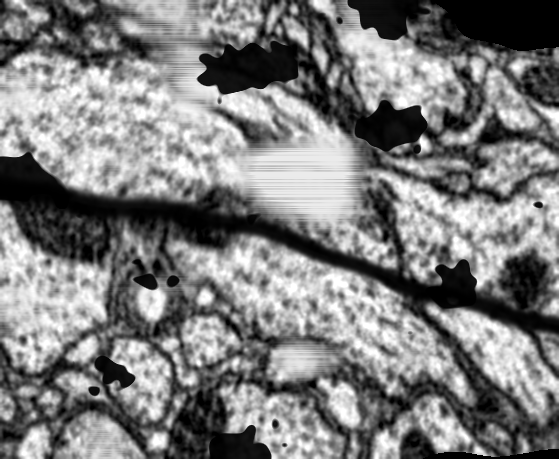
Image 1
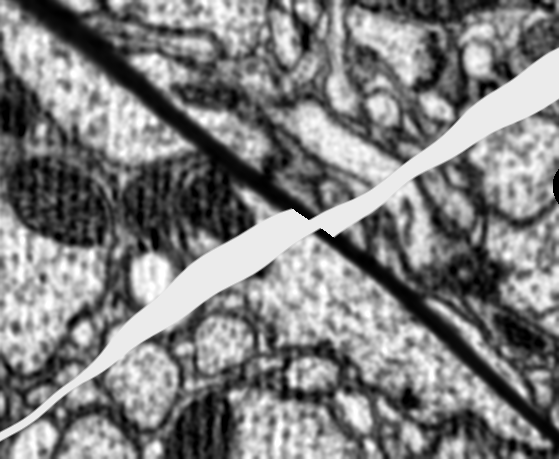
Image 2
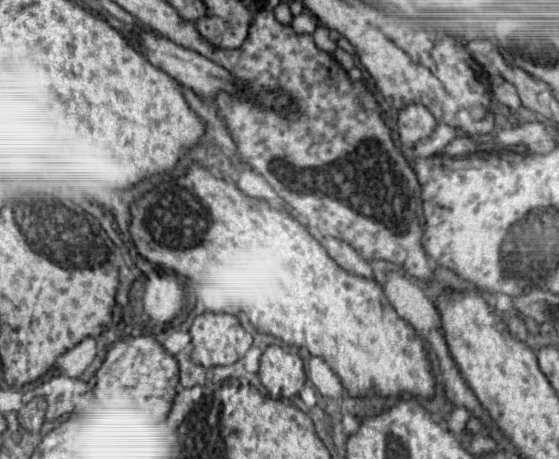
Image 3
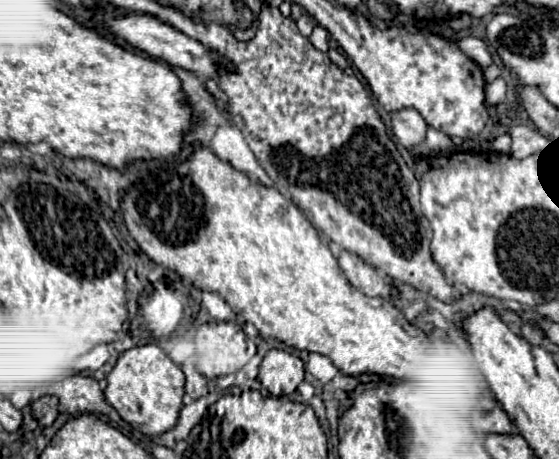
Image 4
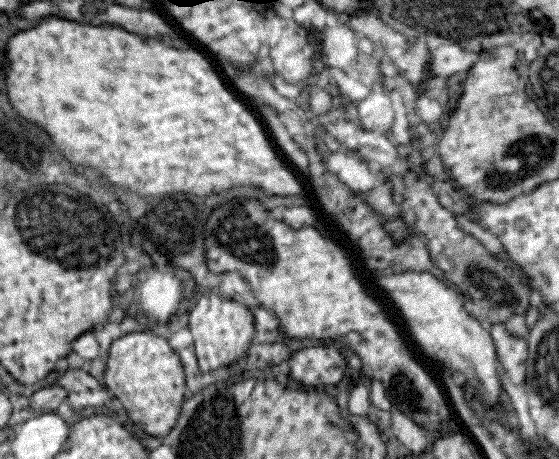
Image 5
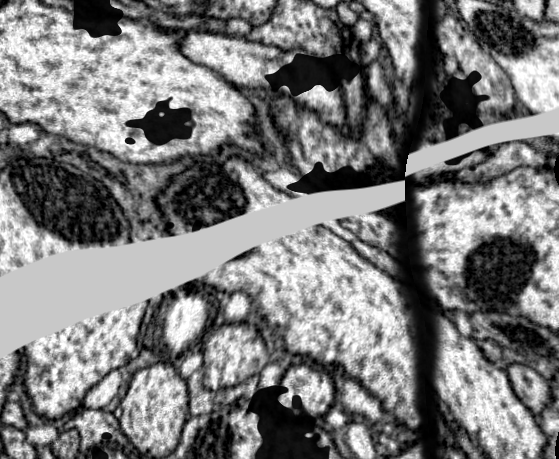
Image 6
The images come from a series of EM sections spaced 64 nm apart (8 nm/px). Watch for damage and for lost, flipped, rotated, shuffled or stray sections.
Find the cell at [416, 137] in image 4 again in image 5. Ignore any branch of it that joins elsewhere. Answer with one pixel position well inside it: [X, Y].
[375, 112]

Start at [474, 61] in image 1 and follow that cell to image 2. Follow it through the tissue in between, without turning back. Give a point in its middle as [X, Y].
[526, 160]

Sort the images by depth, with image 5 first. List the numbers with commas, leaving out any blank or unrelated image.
5, 2, 1, 6, 3, 4

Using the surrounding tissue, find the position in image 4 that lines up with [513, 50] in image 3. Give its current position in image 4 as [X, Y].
[510, 49]

